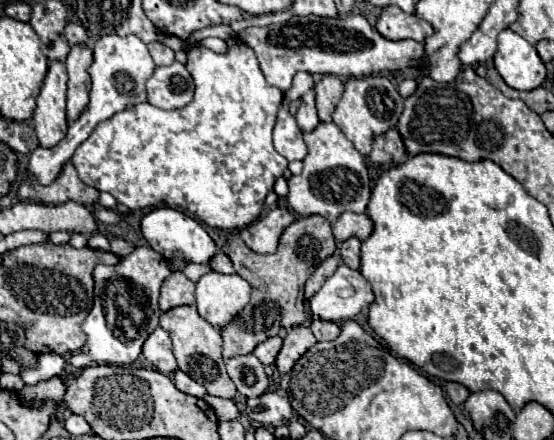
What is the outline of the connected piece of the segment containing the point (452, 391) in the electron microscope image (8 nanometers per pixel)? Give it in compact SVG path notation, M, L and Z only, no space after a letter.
M456 382L446 384L446 394L452 400L452 404L462 404L470 396L470 392L462 384L456 384Z

